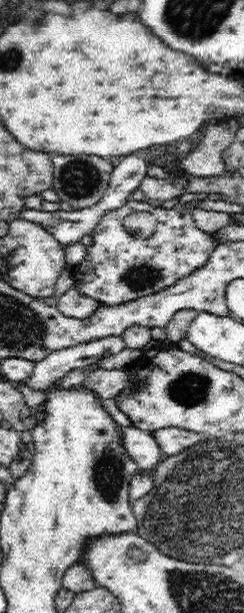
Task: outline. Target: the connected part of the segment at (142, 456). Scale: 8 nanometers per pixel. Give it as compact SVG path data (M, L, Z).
M134 426L121 427L124 449L132 461L136 461L140 470L150 470L163 457L160 445L156 444L150 431L139 430Z

